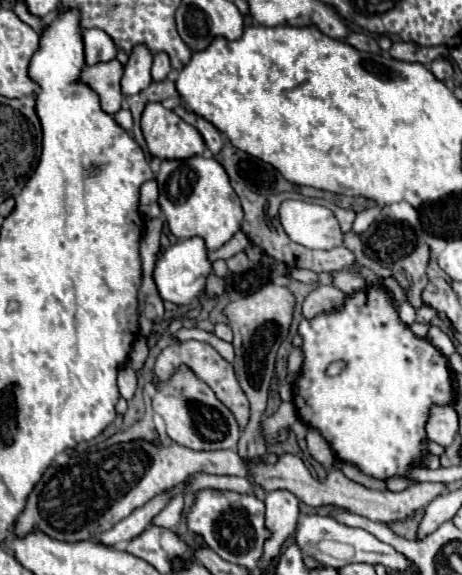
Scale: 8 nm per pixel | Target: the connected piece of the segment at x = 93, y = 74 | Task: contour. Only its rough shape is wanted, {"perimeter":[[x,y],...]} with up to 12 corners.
{"perimeter":[[122,64],[82,68],[80,82],[100,96],[102,110],[122,108]]}

